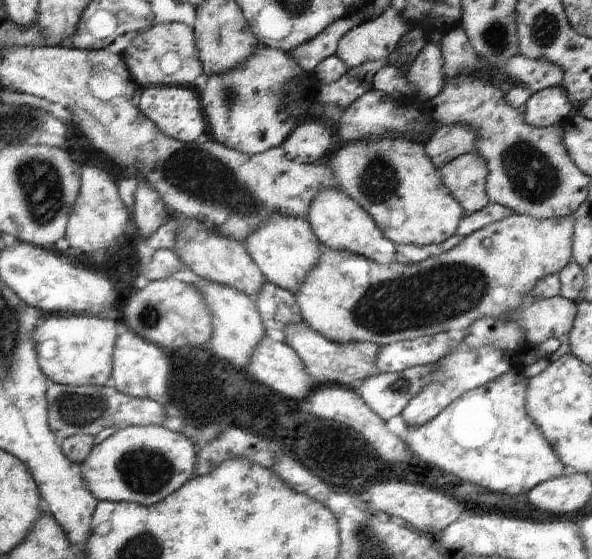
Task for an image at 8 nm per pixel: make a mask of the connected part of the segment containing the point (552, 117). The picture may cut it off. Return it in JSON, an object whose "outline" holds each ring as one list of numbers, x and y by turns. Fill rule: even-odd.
{"outline":[[551,87,533,93,519,111,528,125,543,128,568,120,573,105,565,91]]}

